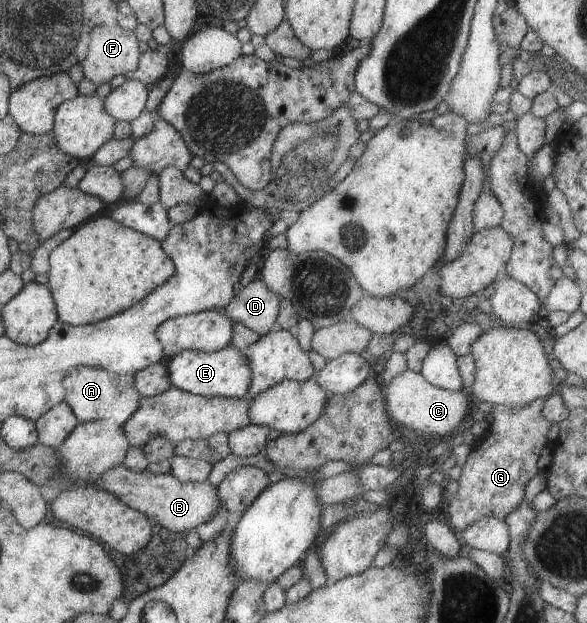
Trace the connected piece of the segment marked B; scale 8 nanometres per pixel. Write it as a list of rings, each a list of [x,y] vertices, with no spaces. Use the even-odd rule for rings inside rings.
[[[123,464],[115,465],[106,471],[103,471],[97,478],[94,478],[91,483],[86,482],[85,485],[94,485],[96,488],[107,491],[118,498],[122,503],[125,503],[133,510],[139,511],[147,515],[148,519],[152,520],[153,524],[160,527],[165,527],[170,531],[187,532],[200,524],[208,521],[215,514],[216,508],[221,503],[217,496],[215,487],[212,487],[208,480],[204,482],[183,482],[176,479],[172,474],[153,474],[146,468],[135,472],[130,468],[124,467]]]

